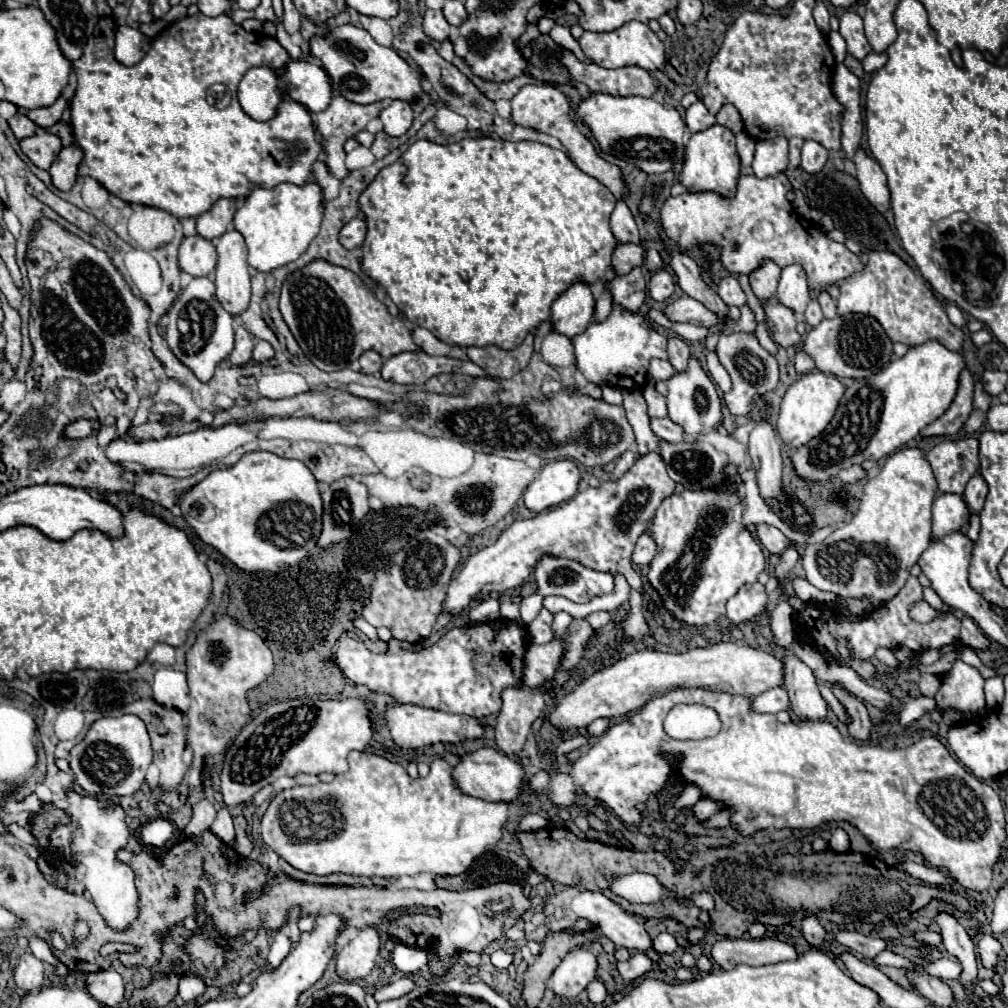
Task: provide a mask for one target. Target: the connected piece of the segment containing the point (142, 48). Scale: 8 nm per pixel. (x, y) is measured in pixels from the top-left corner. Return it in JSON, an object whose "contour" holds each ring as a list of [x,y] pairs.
{"contour":[[[120,26],[115,33],[114,56],[124,66],[134,66],[146,56],[146,52],[150,50],[150,42],[152,40],[138,28]]]}

